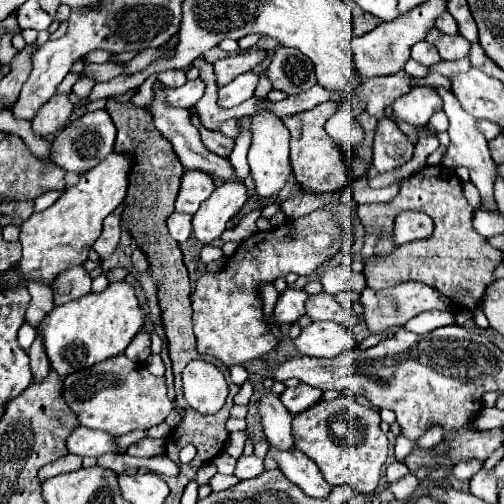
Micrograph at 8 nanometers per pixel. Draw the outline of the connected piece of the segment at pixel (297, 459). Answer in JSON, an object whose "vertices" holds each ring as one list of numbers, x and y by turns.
{"vertices":[[268,445,268,457,272,457,278,463,278,469,282,469,282,473,296,483,306,495,310,497,326,497,332,491,332,485,328,485,324,481,324,477,318,471,318,465,308,459,308,455,304,455,298,449,278,449,274,445]]}

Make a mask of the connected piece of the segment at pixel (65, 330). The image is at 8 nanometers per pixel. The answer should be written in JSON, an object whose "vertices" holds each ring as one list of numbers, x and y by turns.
{"vertices":[[118,281,110,283,98,295,88,293,86,297,80,297,72,303,54,307,40,321,36,333,38,337,42,337,50,367,58,375,66,377,74,371,88,369,94,363,124,353,124,349,132,341,132,337,142,329,142,325,144,325,144,311,138,305,134,289,128,283]]}

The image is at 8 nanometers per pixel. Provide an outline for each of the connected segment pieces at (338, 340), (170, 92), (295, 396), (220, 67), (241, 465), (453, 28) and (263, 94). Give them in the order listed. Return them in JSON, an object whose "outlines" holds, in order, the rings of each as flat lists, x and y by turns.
{"outlines":[[[314,321,294,339,300,355,336,357,356,345,352,333,334,321]],[[196,79,196,81,186,81,182,87,176,87,176,89,170,89,166,87,164,83,156,81,154,83,154,91,160,91,164,93,164,99,166,99,166,105,168,107,180,107,180,109,190,109,196,105,196,101,204,95,204,83,202,79]],[[300,383,298,387,288,387,282,395,280,395,280,401,284,403,284,407,296,415,296,413,302,413,304,409,312,407,314,403,318,403,322,397,322,393,316,389,316,387,310,387,306,383]],[[250,49,246,53,238,53,234,57,226,57,214,63,214,77,216,77,216,85,224,87,226,83,230,83,234,77,242,75,244,71,254,69,262,59,264,59,264,51,258,49]],[[250,455,250,457,240,457,238,459,238,465,236,465,234,475,242,481,242,479,252,479,252,477,260,475,262,471,264,471,262,459,258,459,256,455]],[[444,11,444,13,436,19,436,27,438,27,440,31,448,33,448,35,456,35,456,33,458,33,458,25,456,25,454,17,452,17,448,11]],[[266,70,260,73,260,81,255,90,256,98,265,99,267,98,268,93,273,89,268,76,266,75]]]}

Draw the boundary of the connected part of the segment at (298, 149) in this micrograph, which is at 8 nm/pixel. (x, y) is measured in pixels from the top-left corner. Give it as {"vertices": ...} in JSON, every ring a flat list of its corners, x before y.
{"vertices":[[326,101,310,111,282,117,284,127,290,131,292,175,302,189,312,193,334,193,352,183,352,175,348,175,348,167,344,167,344,159,340,159,340,151,336,151,336,145,324,133,324,121,336,111,336,107,336,101]]}

